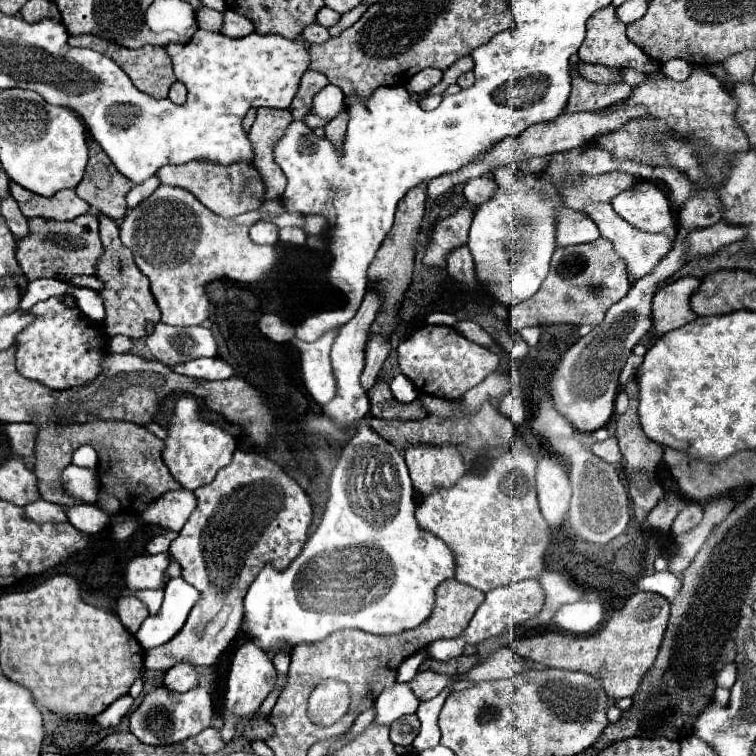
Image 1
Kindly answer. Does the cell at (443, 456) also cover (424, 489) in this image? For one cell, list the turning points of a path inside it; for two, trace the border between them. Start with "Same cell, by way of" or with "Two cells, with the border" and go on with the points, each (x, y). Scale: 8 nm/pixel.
Same cell, by way of (432, 453)

